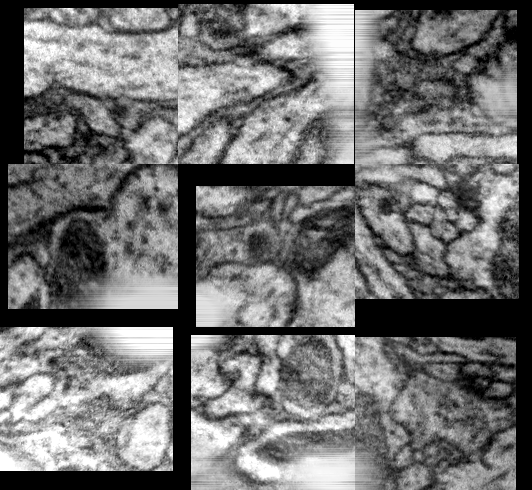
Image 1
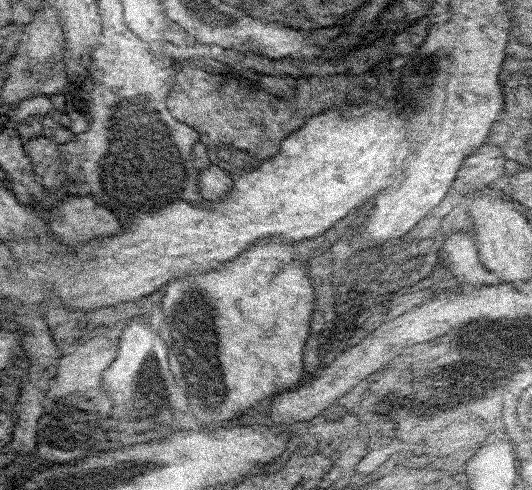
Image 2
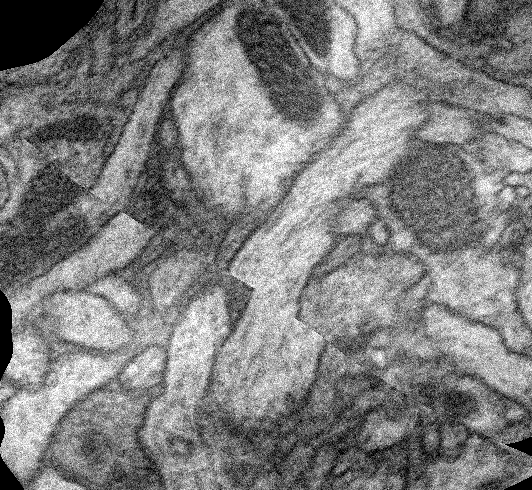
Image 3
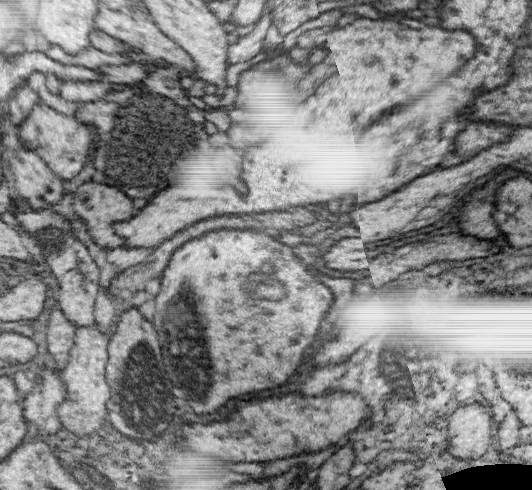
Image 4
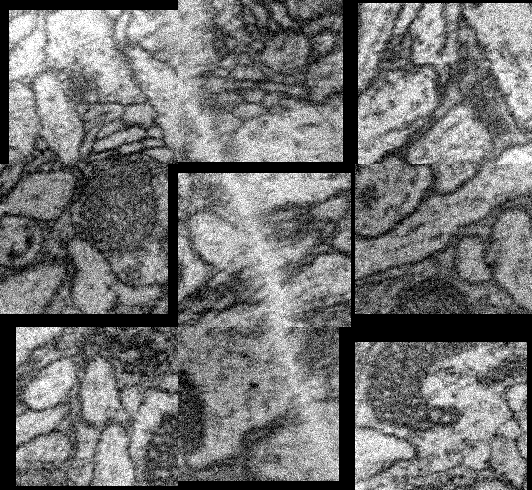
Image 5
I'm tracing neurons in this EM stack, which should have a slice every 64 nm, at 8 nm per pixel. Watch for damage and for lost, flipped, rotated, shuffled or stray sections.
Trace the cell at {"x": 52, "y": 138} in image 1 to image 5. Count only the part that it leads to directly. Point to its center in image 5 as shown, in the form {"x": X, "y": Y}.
{"x": 52, "y": 386}

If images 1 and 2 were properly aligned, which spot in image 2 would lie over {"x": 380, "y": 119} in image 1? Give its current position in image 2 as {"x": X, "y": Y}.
{"x": 349, "y": 318}

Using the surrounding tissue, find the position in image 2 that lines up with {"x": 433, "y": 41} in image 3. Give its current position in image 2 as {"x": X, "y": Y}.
{"x": 41, "y": 325}

